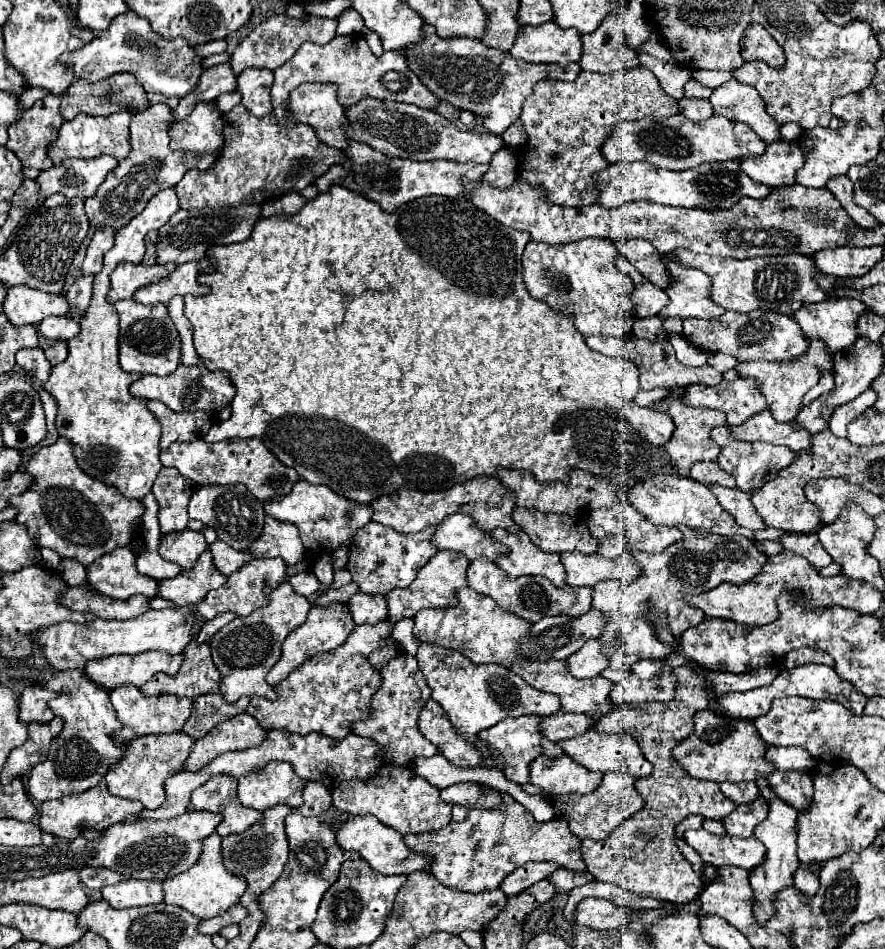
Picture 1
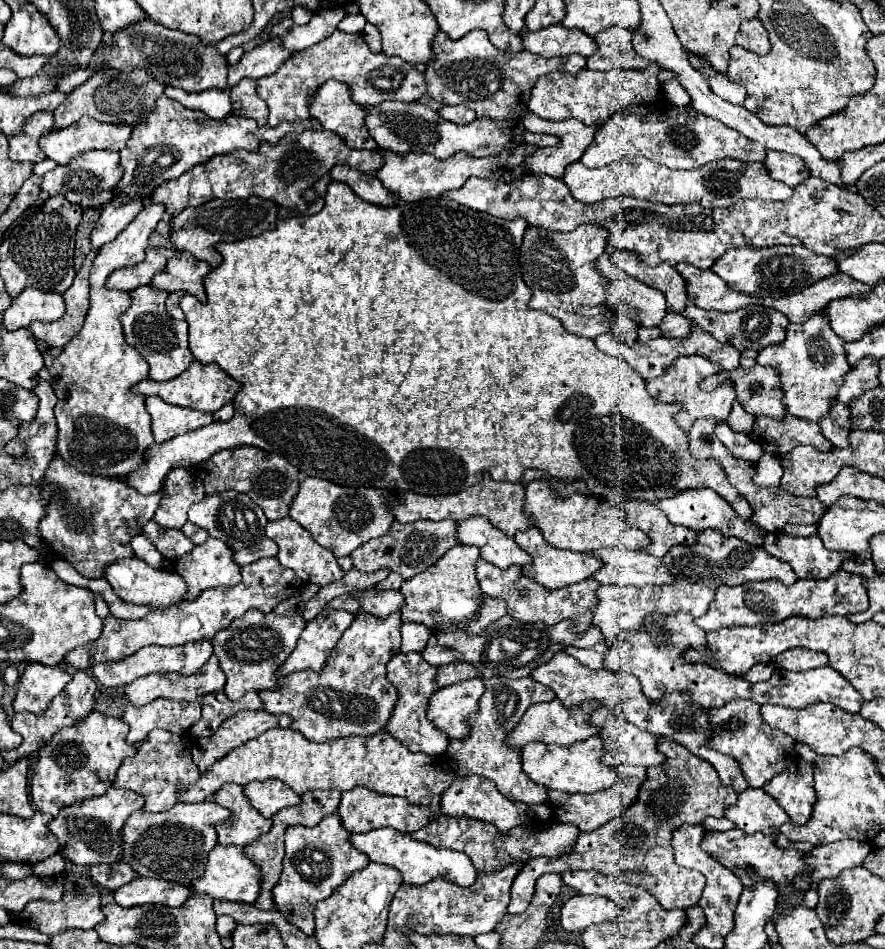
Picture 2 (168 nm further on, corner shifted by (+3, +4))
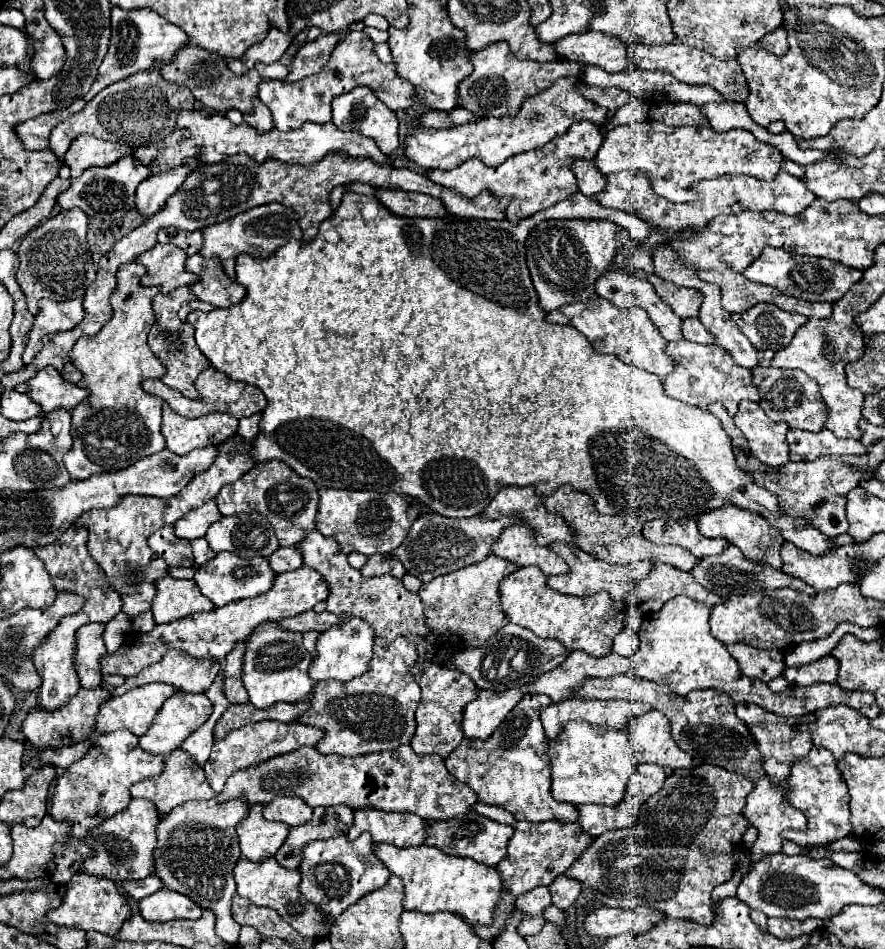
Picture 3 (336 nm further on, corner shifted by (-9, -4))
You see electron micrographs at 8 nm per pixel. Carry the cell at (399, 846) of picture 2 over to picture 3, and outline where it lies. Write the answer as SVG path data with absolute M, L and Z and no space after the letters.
M376 844L376 856L382 864L404 882L404 910L416 910L426 914L452 912L466 918L474 926L490 926L502 894L502 878L496 866L474 862L472 858L458 858L444 854L432 846L398 848L392 844Z

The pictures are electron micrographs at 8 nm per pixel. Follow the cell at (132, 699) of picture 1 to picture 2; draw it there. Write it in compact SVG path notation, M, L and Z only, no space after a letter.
M158 698L142 708L126 704L122 720L130 726L126 736L128 744L140 744L146 740L148 732L154 728L162 728L176 734L186 734L186 730L200 720L200 704L198 702L174 702L166 698Z

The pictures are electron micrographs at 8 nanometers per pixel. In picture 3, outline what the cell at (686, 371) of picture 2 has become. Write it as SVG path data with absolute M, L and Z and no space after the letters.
M682 340L682 342L670 342L666 352L674 356L674 360L678 362L674 366L674 372L664 380L668 396L700 408L706 408L712 402L720 402L724 404L730 416L738 412L738 404L744 398L758 400L758 388L754 388L752 382L752 370L734 364L734 358L724 348L718 348L714 344L694 344Z

